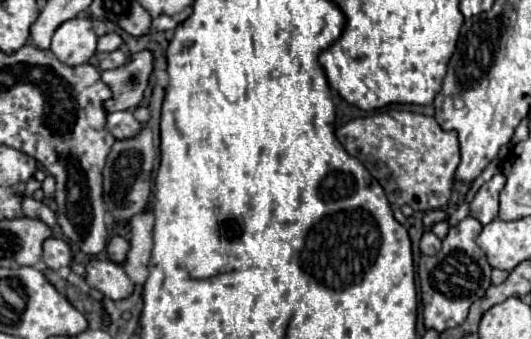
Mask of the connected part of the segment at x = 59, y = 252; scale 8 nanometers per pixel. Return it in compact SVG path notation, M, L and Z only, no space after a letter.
M47 238L45 244L43 244L43 260L45 260L47 268L51 268L51 270L69 268L71 262L73 262L71 246L65 240Z

